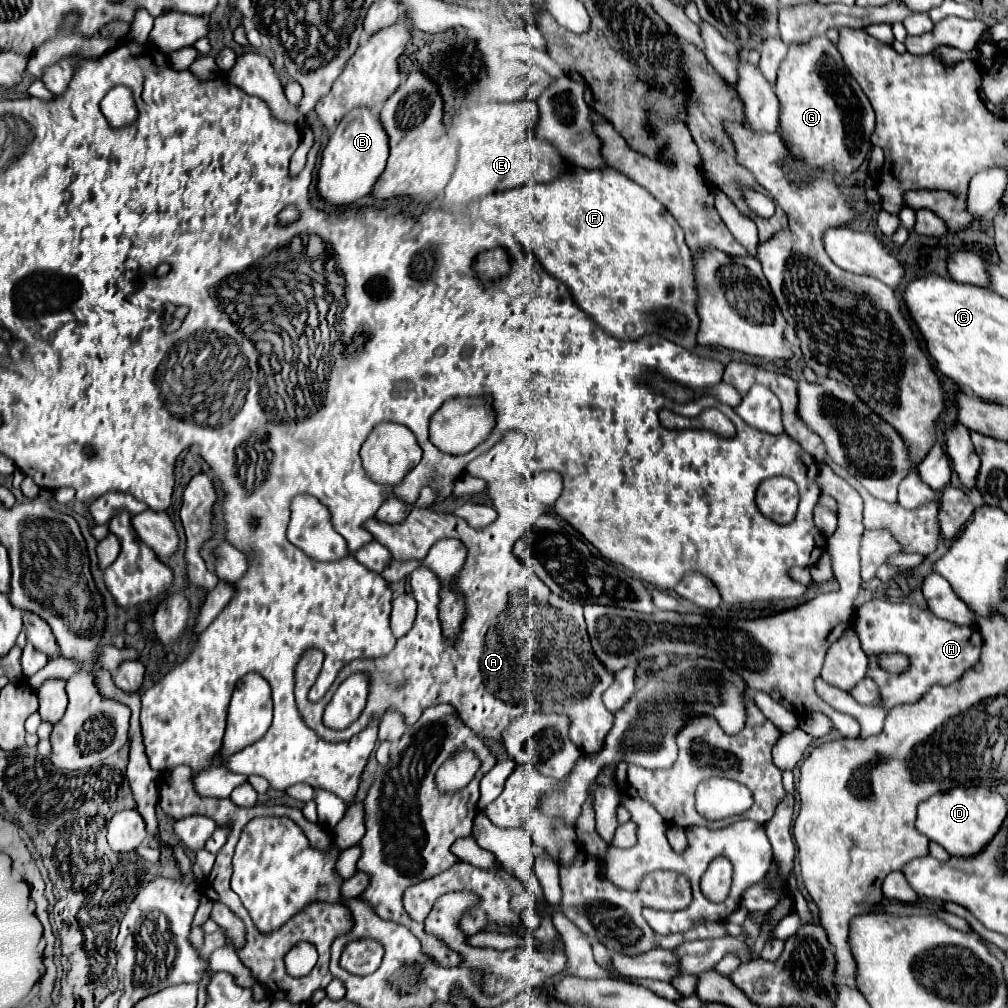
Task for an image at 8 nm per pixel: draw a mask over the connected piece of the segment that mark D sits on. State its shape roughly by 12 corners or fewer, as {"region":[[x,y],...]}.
{"region":[[952,788],[918,806],[916,828],[950,856],[996,836],[1006,800]]}

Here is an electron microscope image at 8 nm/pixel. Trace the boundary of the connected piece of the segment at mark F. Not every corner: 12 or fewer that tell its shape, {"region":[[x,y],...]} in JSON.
{"region":[[614,168],[494,192],[510,230],[614,338],[700,328],[694,256]]}

